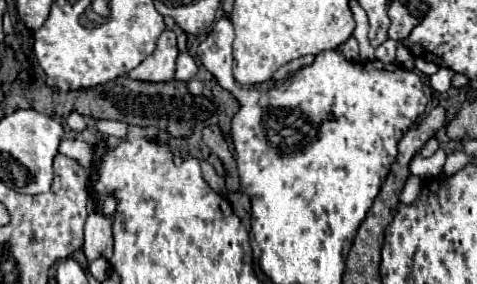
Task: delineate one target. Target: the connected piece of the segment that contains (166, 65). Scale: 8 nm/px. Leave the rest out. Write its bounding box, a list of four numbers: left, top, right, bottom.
[128,29,178,81]

